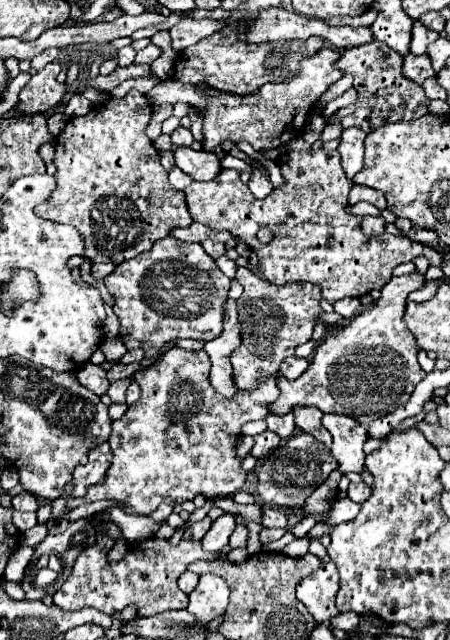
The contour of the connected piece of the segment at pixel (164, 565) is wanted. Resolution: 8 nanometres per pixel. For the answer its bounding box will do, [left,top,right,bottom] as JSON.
[53,530,215,616]

